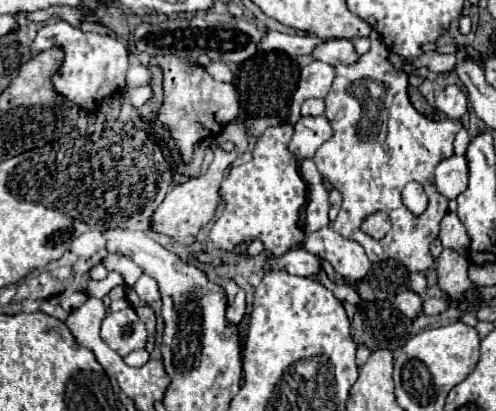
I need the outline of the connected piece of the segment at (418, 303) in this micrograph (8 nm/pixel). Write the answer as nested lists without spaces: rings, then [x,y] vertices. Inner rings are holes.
[[[412,290],[400,292],[400,294],[396,296],[396,300],[394,300],[394,306],[396,306],[402,314],[406,314],[406,318],[410,318],[410,320],[422,314],[422,298],[420,298],[416,292],[412,292]]]

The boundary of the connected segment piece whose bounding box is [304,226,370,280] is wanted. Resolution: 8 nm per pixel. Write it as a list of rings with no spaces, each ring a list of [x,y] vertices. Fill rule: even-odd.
[[[328,226],[322,230],[310,232],[304,248],[330,262],[334,270],[344,278],[360,280],[370,270],[370,260],[366,258],[366,252],[362,250],[362,246],[354,240],[342,238],[338,232],[334,232]]]

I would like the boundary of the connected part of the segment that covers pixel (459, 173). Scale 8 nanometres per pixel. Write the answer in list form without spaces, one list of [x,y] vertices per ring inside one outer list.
[[[450,156],[436,166],[434,172],[436,190],[448,200],[462,194],[468,186],[468,164],[464,156]]]

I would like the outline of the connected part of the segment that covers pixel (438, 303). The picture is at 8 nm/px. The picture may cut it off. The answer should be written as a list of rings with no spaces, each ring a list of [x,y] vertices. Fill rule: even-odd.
[[[442,296],[442,298],[428,298],[428,300],[424,302],[424,314],[436,316],[436,314],[444,312],[444,310],[448,308],[448,304],[450,304],[450,298],[448,298],[448,296]]]

